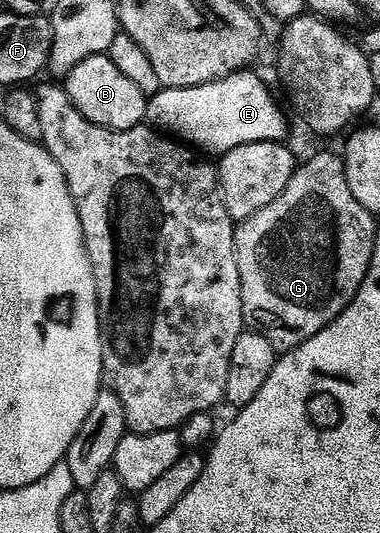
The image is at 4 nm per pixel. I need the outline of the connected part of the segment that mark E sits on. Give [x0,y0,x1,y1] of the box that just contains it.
[147,71,286,155]

